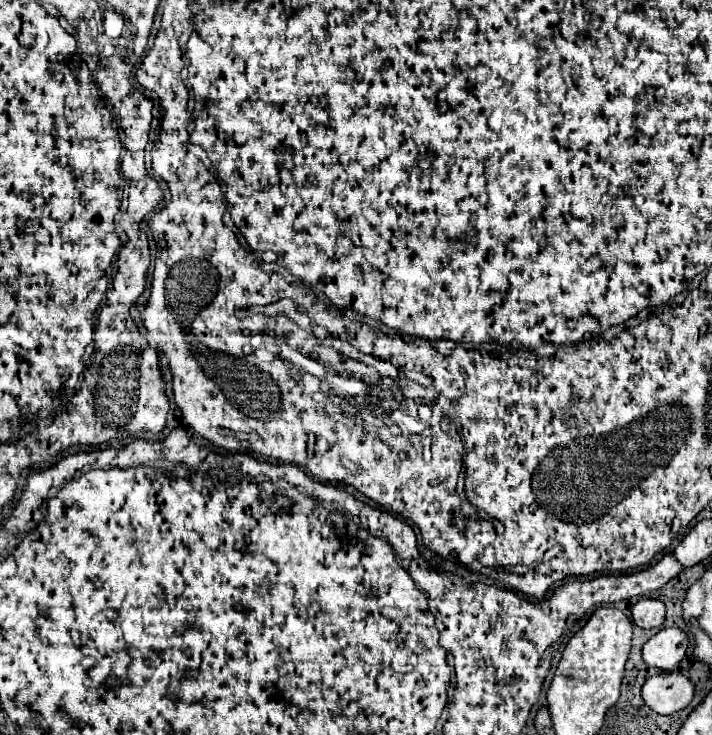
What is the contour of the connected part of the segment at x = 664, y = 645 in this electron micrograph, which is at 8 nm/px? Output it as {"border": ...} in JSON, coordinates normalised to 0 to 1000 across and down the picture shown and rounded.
{"border":[[[952,853],[927,856],[902,883],[902,897],[913,907],[924,907],[933,913],[947,910],[961,899],[966,883],[966,864]]]}

